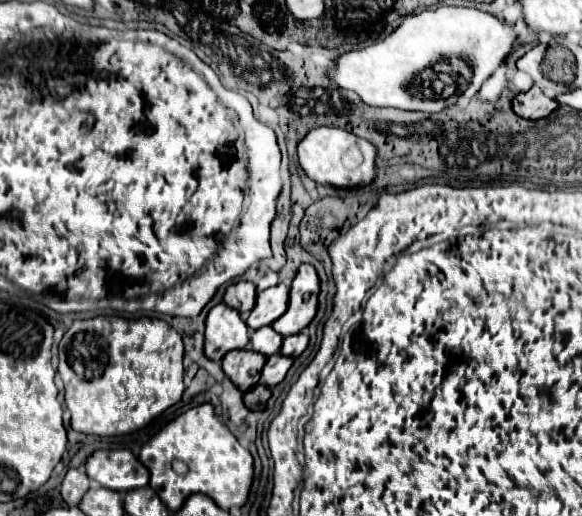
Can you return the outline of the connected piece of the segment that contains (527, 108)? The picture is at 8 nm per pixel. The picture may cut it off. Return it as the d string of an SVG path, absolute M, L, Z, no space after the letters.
M531 87L527 93L513 99L513 111L523 119L541 119L559 109L559 103L547 97L539 87Z

